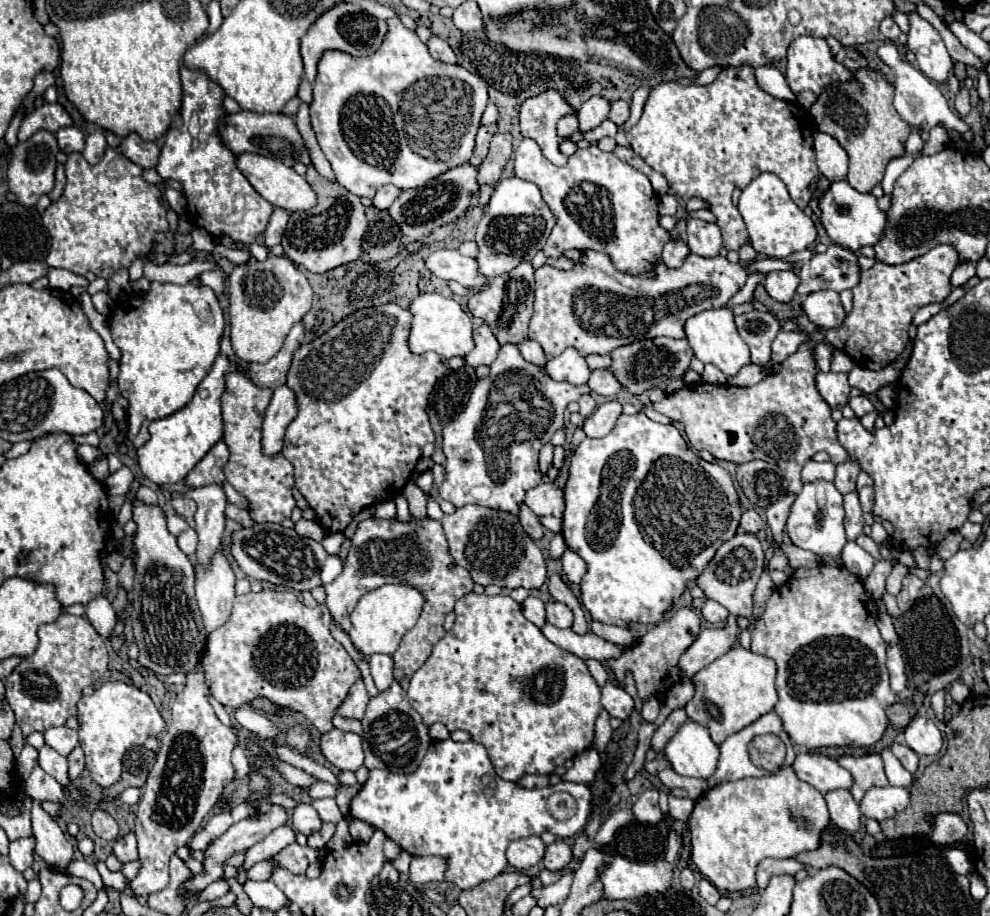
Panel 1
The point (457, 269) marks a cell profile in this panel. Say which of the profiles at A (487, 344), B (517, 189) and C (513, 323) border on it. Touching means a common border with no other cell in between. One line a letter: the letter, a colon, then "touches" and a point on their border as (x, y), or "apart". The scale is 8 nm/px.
A: apart
B: touches (479, 270)
C: touches (481, 288)

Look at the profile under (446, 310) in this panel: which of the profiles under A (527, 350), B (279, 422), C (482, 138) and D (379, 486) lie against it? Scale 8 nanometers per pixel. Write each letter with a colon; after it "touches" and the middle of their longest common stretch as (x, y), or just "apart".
A: apart
B: apart
C: apart
D: touches (423, 352)

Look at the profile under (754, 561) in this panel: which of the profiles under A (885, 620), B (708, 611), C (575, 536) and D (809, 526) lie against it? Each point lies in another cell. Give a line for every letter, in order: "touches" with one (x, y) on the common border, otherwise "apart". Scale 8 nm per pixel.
A: apart
B: touches (721, 604)
C: touches (714, 555)
D: apart

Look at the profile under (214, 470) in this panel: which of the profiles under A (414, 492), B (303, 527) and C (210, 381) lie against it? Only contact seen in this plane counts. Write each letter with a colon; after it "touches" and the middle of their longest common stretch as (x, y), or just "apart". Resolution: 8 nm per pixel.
A: apart
B: apart
C: touches (200, 459)

